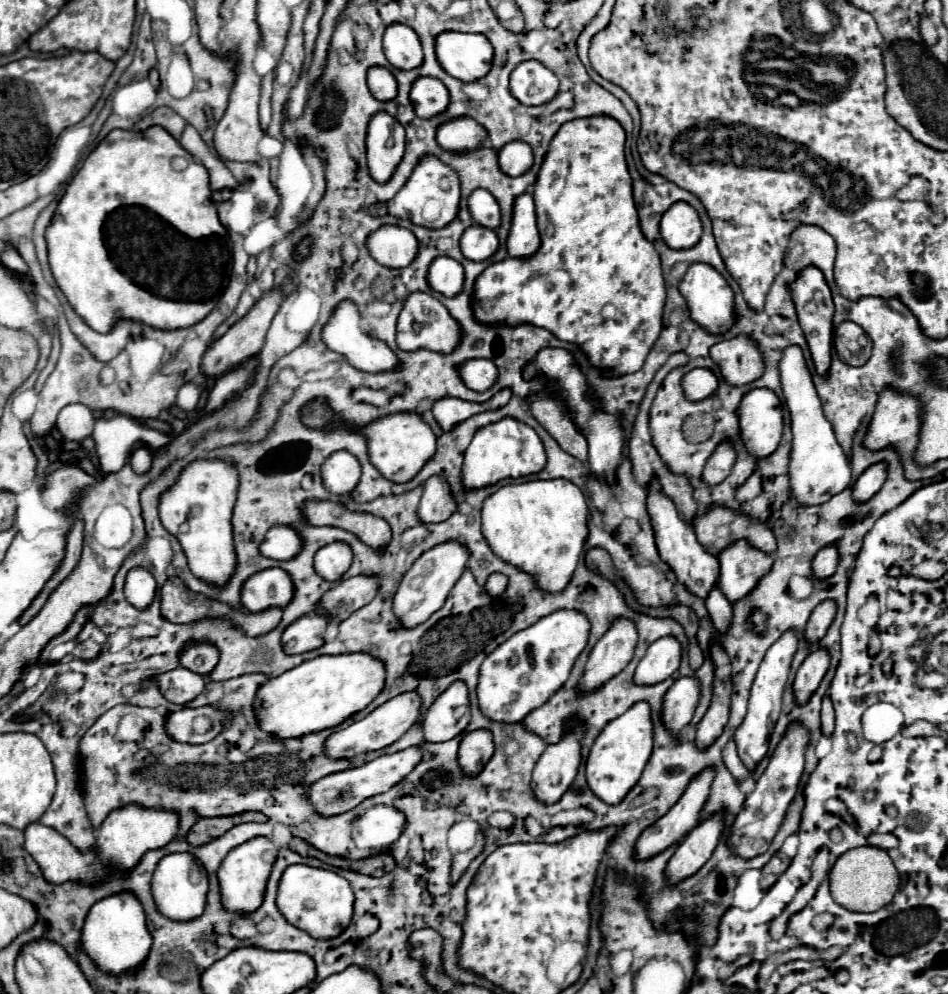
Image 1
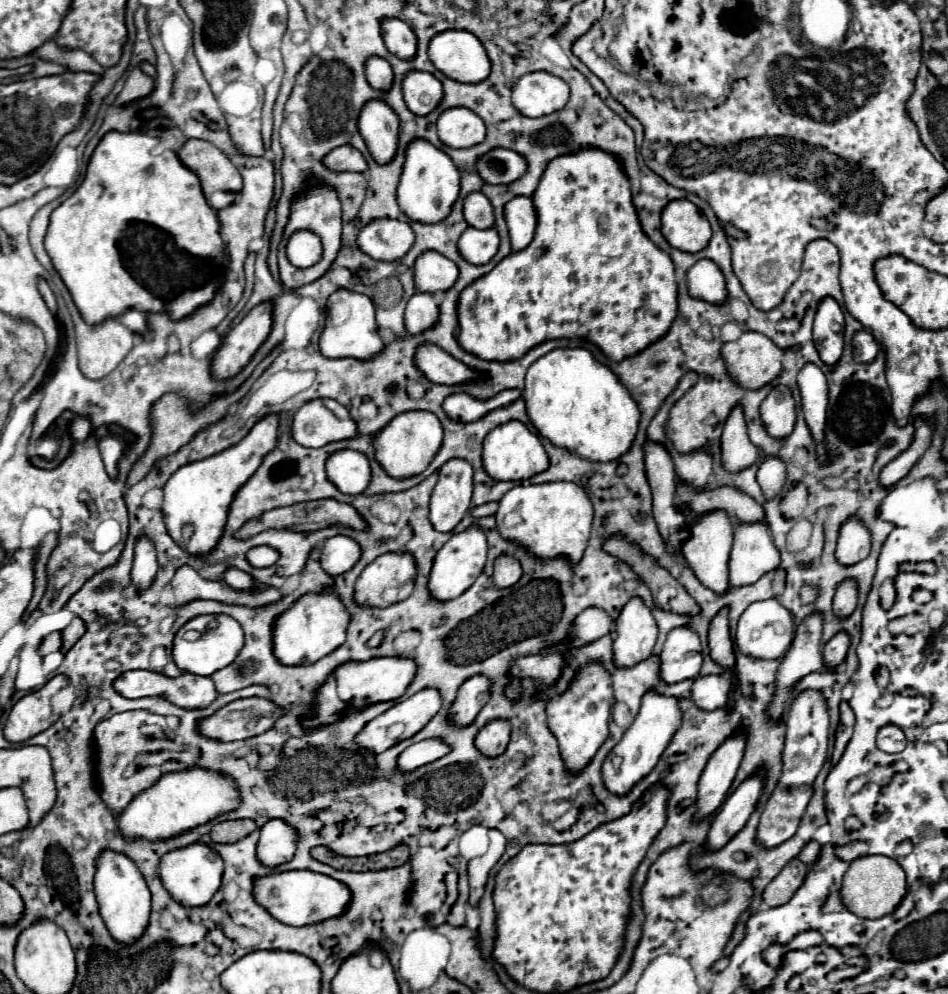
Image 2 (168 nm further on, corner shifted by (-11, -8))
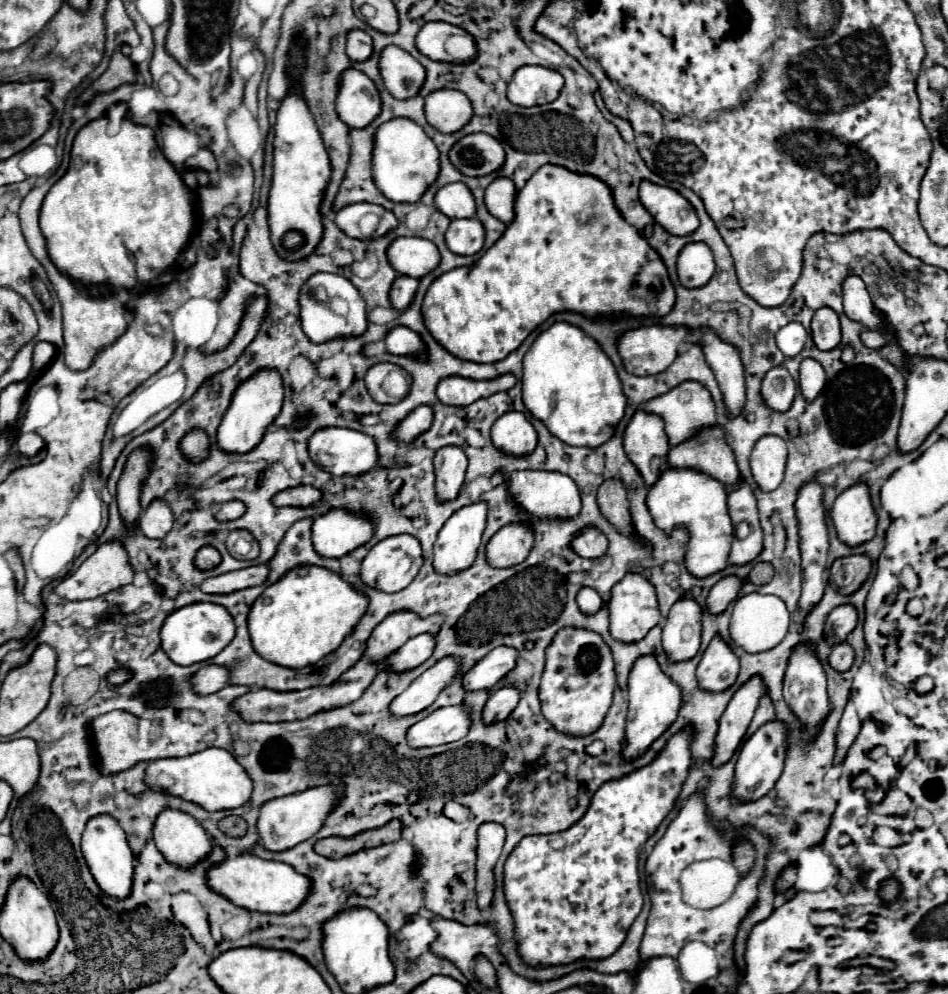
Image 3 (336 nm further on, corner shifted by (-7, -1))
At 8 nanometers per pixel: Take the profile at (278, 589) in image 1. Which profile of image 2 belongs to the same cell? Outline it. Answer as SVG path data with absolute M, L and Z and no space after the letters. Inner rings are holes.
M229 569L223 579L229 583L229 587L237 587L237 591L245 591L245 587L259 587L259 583L249 573L239 569Z

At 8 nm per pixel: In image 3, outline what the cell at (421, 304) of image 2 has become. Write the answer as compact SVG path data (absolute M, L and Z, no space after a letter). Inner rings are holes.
M397 276L391 290L389 290L389 302L395 310L405 310L413 296L415 296L415 290L417 290L417 280L411 278L411 276Z

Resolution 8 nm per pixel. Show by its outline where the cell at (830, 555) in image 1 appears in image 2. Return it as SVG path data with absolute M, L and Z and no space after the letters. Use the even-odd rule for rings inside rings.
M851 517L847 523L843 523L837 539L835 559L847 567L865 559L869 555L869 549L871 549L871 535L865 529L865 525L857 517Z

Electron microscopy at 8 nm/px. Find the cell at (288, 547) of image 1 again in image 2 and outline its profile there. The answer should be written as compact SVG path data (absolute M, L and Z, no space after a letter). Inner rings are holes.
M253 547L247 553L247 559L253 567L271 567L277 563L277 551L273 551L273 547Z

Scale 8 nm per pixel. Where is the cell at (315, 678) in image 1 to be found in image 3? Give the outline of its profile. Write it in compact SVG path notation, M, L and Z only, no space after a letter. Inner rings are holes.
M425 632L425 634L413 636L397 652L393 652L385 660L385 668L391 670L391 672L411 670L411 668L423 664L431 656L433 648L435 648L435 636L433 634L427 634Z

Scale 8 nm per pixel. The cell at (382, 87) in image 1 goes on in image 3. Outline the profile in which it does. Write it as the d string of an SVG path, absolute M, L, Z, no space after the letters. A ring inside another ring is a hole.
M355 28L353 32L347 32L347 56L355 62L363 62L371 56L373 44L371 36L365 30Z

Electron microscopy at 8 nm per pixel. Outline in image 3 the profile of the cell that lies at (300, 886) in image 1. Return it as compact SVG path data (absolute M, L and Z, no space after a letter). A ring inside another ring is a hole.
M253 852L227 856L223 862L211 866L207 872L207 884L209 888L213 888L213 892L227 898L235 906L267 914L293 912L307 898L311 886L311 882L305 876L297 874L289 864L263 860L259 856L253 856Z

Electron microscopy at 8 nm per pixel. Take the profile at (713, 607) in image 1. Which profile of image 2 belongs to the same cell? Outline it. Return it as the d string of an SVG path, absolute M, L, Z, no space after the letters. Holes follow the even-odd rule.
M713 511L707 515L701 515L699 519L693 521L691 525L691 537L681 545L681 555L697 575L697 579L709 587L711 591L723 595L727 593L727 561L729 561L729 551L733 545L733 521L727 517L725 511Z

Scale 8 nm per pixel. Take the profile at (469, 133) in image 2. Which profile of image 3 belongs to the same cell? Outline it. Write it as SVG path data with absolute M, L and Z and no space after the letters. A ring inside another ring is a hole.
M437 90L425 96L427 122L443 134L463 128L473 114L471 102L463 92Z

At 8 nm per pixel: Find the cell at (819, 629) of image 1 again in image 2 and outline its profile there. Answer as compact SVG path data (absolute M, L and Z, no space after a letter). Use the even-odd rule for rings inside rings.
M843 581L833 597L833 615L837 619L847 619L857 607L857 585L853 581Z

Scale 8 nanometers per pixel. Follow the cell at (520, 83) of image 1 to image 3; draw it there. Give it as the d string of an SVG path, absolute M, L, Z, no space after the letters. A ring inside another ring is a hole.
M521 66L507 88L507 98L517 106L553 102L563 88L563 76L543 66Z

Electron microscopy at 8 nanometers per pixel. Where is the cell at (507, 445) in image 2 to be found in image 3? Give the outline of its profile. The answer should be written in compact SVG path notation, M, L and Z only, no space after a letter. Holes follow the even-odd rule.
M507 412L491 428L493 444L511 456L527 456L537 446L537 432L523 412Z

